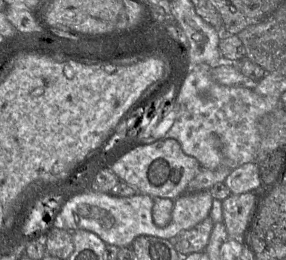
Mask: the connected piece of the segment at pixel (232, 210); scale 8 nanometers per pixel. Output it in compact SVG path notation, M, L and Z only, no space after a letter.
M253 192L231 194L221 201L223 223L229 238L242 240L246 236L257 202L257 194Z

